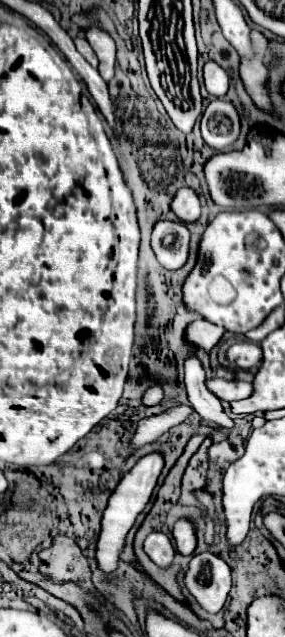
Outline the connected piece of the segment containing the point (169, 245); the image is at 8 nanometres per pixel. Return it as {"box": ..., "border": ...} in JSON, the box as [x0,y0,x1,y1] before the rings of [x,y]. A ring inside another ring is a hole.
{"box":[151,221,189,269],"border":[[[157,221],[151,247],[165,269],[181,269],[189,257],[189,229],[181,221]]]}

